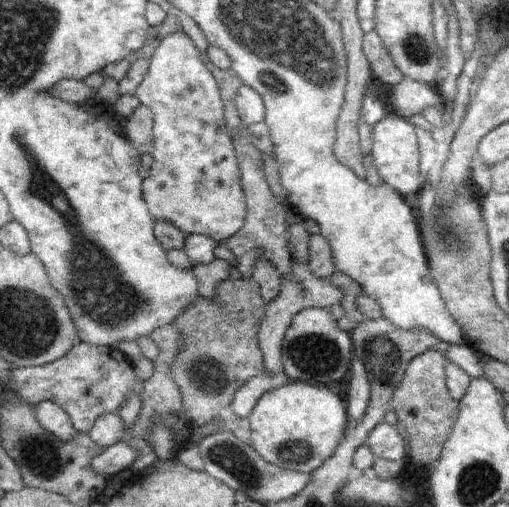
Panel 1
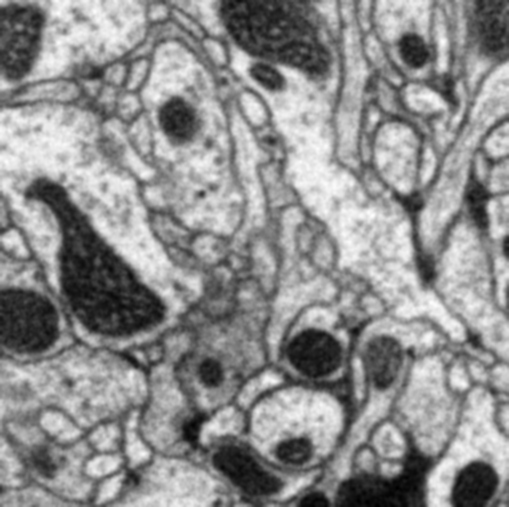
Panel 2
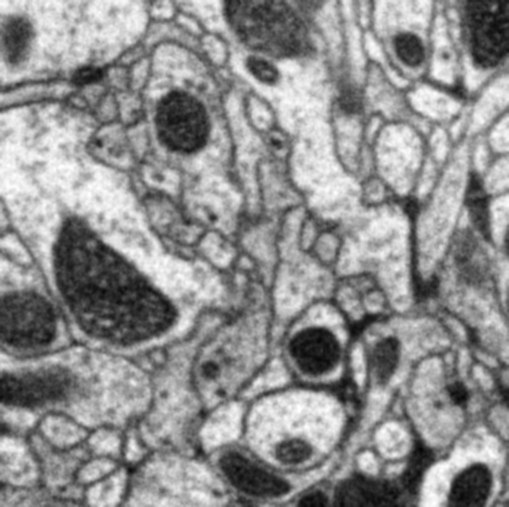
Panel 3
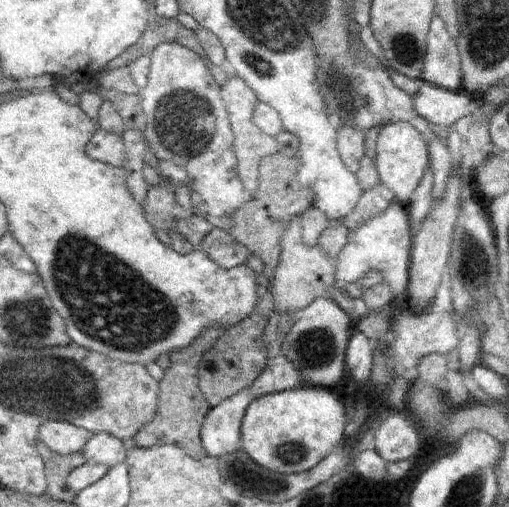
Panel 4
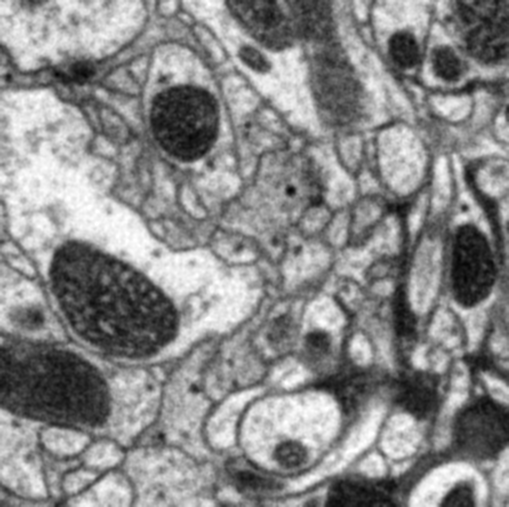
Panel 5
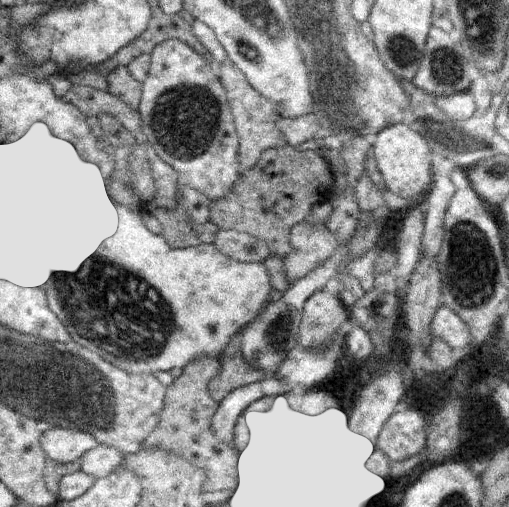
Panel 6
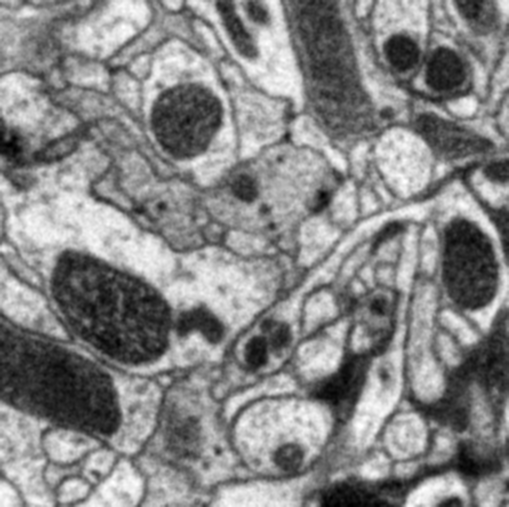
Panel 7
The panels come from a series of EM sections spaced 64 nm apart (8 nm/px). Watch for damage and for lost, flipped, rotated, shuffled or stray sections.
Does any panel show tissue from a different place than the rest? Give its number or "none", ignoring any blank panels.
none

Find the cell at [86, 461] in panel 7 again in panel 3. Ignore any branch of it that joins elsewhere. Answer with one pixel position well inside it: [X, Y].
[104, 442]

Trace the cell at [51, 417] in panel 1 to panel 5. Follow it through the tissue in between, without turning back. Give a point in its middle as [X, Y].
[63, 442]

